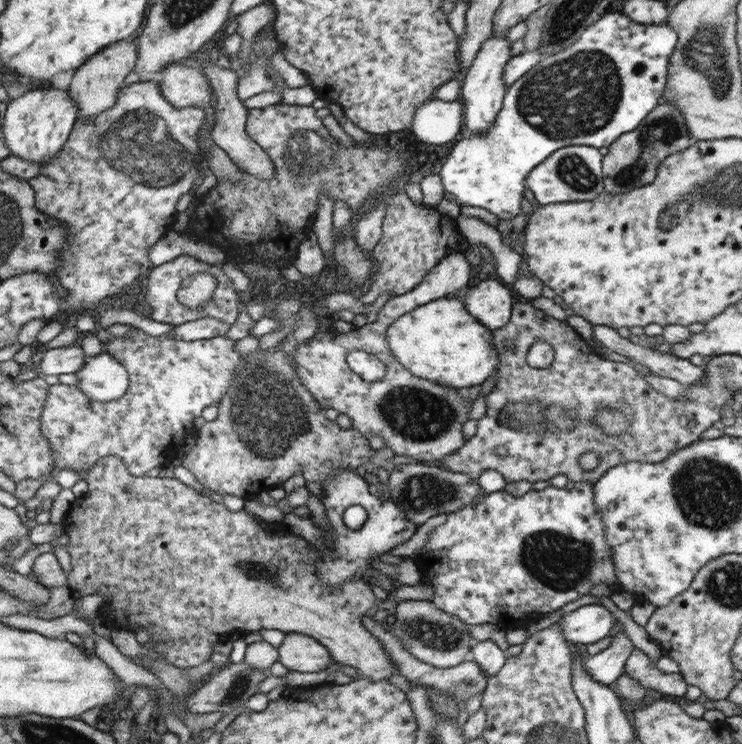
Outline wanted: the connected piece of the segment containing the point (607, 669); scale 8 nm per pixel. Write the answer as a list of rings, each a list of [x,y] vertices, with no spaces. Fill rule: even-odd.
[[[617,626],[610,634],[610,643],[601,652],[583,658],[584,669],[592,679],[609,686],[625,670],[625,662],[633,649],[627,635]]]

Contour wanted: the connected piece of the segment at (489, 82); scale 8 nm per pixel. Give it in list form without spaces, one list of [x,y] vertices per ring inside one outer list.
[[[492,32],[486,38],[486,41],[481,43],[473,62],[460,78],[459,101],[462,103],[462,108],[465,108],[463,110],[465,112],[463,122],[465,122],[465,128],[471,131],[471,135],[483,134],[493,124],[495,115],[501,108],[504,90],[506,89],[502,81],[502,72],[505,63],[511,57],[509,55],[510,42],[507,41],[505,35],[496,35]]]

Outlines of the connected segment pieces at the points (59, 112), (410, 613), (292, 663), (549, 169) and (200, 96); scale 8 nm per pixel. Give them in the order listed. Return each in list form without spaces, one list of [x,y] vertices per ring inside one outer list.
[[[50,87],[27,91],[9,103],[3,124],[4,139],[13,155],[45,164],[56,159],[67,144],[79,114],[80,108],[69,90]]]
[[[404,600],[396,604],[394,612],[394,621],[392,624],[386,624],[385,629],[390,632],[401,646],[412,654],[417,660],[430,664],[435,668],[449,668],[470,657],[473,639],[467,631],[467,625],[459,620],[456,616],[450,615],[438,609],[431,601],[428,600]]]
[[[286,633],[277,652],[277,661],[293,672],[319,672],[329,664],[324,645],[301,633]]]
[[[565,146],[553,151],[527,176],[529,190],[540,206],[593,200],[604,190],[603,157],[591,146]]]
[[[170,64],[162,68],[164,78],[158,85],[169,104],[176,108],[205,106],[211,100],[211,88],[205,76],[191,67]]]

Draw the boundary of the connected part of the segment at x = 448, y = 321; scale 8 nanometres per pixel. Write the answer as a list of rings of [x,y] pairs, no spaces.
[[[439,298],[423,304],[390,324],[386,331],[389,352],[410,373],[438,385],[465,391],[469,386],[479,386],[497,366],[497,354],[491,344],[491,329],[470,315],[465,305],[455,298]]]

